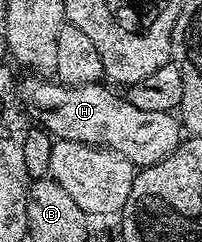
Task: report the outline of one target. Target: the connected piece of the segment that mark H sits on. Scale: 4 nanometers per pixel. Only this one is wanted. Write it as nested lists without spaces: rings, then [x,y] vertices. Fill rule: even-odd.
[[[27,74],[27,77],[20,79],[18,81],[19,85],[19,97],[23,99],[24,105],[33,113],[35,111],[35,116],[40,120],[38,122],[44,129],[47,130],[54,137],[55,140],[68,140],[69,142],[79,142],[83,144],[88,144],[94,146],[96,149],[107,148],[111,152],[116,152],[117,154],[121,154],[125,158],[129,158],[129,162],[133,165],[138,166],[140,169],[147,168],[151,164],[156,164],[157,162],[161,162],[166,156],[169,154],[173,154],[173,150],[177,150],[181,143],[181,135],[179,136],[179,132],[181,133],[181,124],[178,119],[172,113],[169,112],[154,112],[153,110],[137,110],[137,106],[133,106],[128,100],[126,100],[122,95],[119,96],[112,90],[110,87],[103,88],[104,85],[102,83],[97,84],[64,84],[62,82],[54,82],[55,84],[50,84],[50,79],[44,78],[39,74]]]

